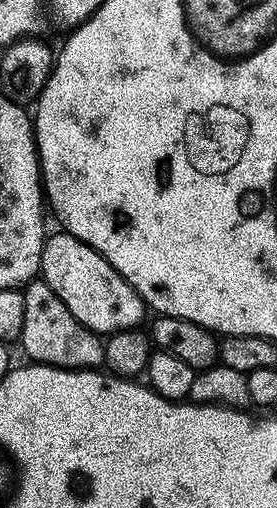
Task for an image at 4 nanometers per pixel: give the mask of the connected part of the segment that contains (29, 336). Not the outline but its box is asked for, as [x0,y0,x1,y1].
[21,279,104,370]

